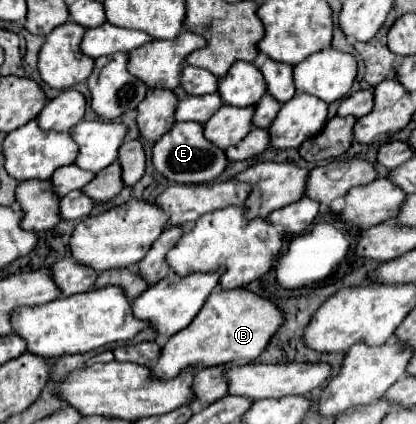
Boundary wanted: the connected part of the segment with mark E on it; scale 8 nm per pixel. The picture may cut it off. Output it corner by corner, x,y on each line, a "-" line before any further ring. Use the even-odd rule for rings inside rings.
175,122
173,128
155,142
151,160
159,174
179,184
211,182
225,170
227,164
225,152
213,148
213,144
209,144
209,140
203,138
203,126
197,122

